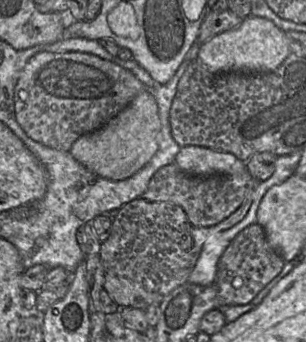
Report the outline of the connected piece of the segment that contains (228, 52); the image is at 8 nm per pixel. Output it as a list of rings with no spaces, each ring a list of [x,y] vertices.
[[[248,16],[235,29],[211,37],[203,44],[196,60],[214,73],[269,73],[277,69],[290,55],[284,31],[266,18]]]

